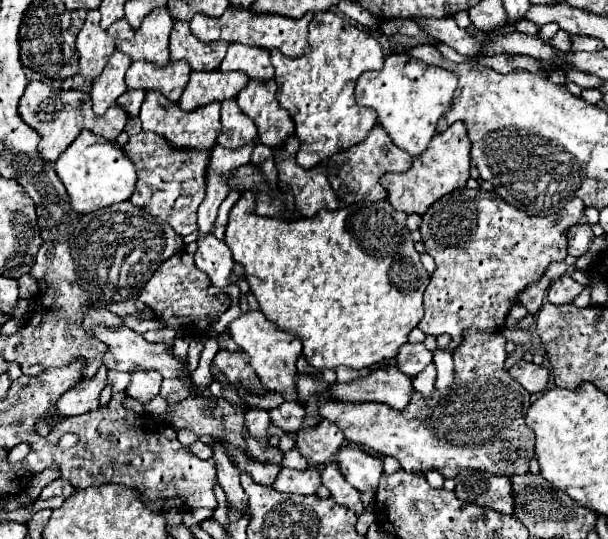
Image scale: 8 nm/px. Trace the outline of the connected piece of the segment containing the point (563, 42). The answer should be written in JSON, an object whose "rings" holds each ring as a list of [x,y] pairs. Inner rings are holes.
{"rings":[[[558,30],[556,36],[550,40],[552,46],[556,46],[558,50],[564,50],[564,52],[570,52],[570,46],[572,46],[572,34],[566,32],[566,30]]]}

